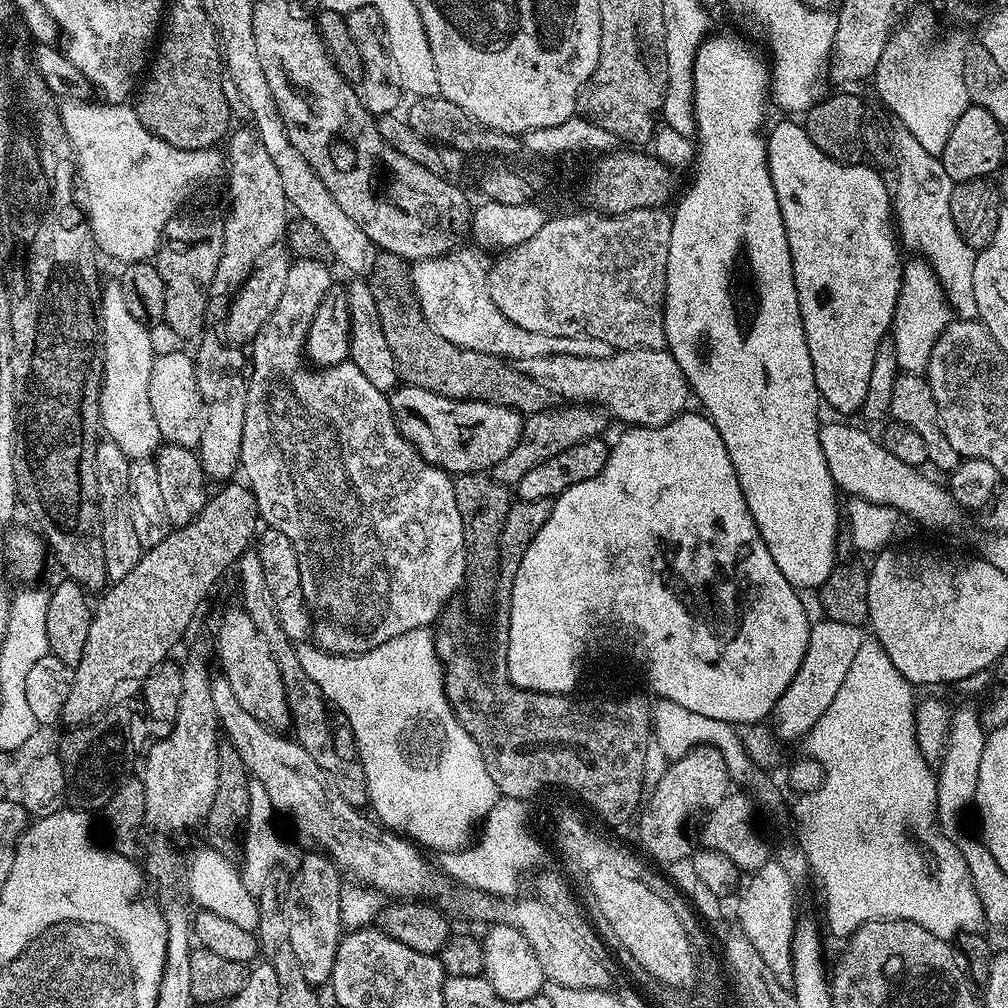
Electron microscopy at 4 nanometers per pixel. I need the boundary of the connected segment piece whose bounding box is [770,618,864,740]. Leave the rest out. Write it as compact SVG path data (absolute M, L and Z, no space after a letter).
M827 618L820 620L812 624L807 652L803 656L798 674L791 680L790 686L772 709L770 722L774 724L772 728L779 739L782 737L798 740L806 736L815 722L818 722L818 718L830 708L864 639L861 627L851 626L850 623L834 622Z

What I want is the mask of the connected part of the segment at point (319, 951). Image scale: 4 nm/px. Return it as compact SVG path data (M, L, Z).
M311 850L300 860L300 869L292 876L292 885L288 888L288 896L283 897L284 913L290 926L290 943L294 949L294 955L298 957L298 966L302 966L302 974L306 982L314 986L327 985L332 979L334 970L334 958L338 954L340 937L345 931L342 922L342 910L340 909L340 890L342 887L342 873L336 863L325 856L319 850Z

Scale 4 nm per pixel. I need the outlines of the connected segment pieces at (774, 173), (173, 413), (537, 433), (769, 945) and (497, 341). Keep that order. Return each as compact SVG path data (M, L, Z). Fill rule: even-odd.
M780 118L766 136L768 145L768 169L774 186L774 194L778 194L778 210L782 210L782 222L786 226L786 242L790 246L790 258L794 266L794 286L798 290L798 306L802 314L802 322L806 330L806 346L810 346L810 358L814 362L814 378L820 391L820 399L836 412L860 412L862 402L866 398L866 386L870 386L870 370L874 370L874 354L878 346L889 335L894 318L894 306L898 302L898 290L902 286L904 265L902 255L896 249L898 236L894 231L894 200L890 188L884 185L884 180L872 168L867 168L864 162L859 164L839 164L834 158L822 154L814 142L810 142L808 131L803 123L792 118Z
M168 352L165 356L157 355L152 362L150 386L152 387L152 409L154 410L154 418L160 427L161 437L169 444L195 449L200 443L204 429L204 403L198 394L196 366L193 357L189 353L187 356L184 352Z
M575 402L565 403L564 408L549 406L543 412L533 412L524 421L524 429L520 435L518 446L502 458L490 469L490 475L498 484L514 486L522 474L527 474L538 462L546 462L546 458L554 458L554 454L562 454L562 450L570 450L570 446L585 444L587 440L595 440L601 435L606 416L601 409L587 404Z
M770 858L759 868L757 872L751 873L747 877L748 885L744 888L744 893L740 896L740 905L736 912L740 915L739 931L746 934L746 938L754 944L754 950L762 956L762 962L770 966L770 974L782 982L782 986L787 989L792 987L792 939L796 933L798 915L796 916L796 888L792 885L792 876L776 861Z
M461 246L445 256L417 260L411 265L412 285L422 306L422 314L428 325L442 334L446 342L466 350L498 356L509 362L554 354L574 354L582 358L606 358L612 355L614 349L602 342L602 338L534 334L534 330L522 330L522 326L510 322L506 314L494 306L494 298L490 298L488 268L480 261L479 255L481 253L475 247Z

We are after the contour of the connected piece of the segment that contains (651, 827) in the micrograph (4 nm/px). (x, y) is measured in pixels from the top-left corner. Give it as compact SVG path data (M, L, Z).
M705 744L690 749L682 758L671 761L667 767L661 774L652 797L649 800L647 797L639 813L640 844L658 863L676 864L679 860L687 861L690 856L688 836L684 833L688 819L699 808L711 810L726 798L730 793L730 781L722 754Z

